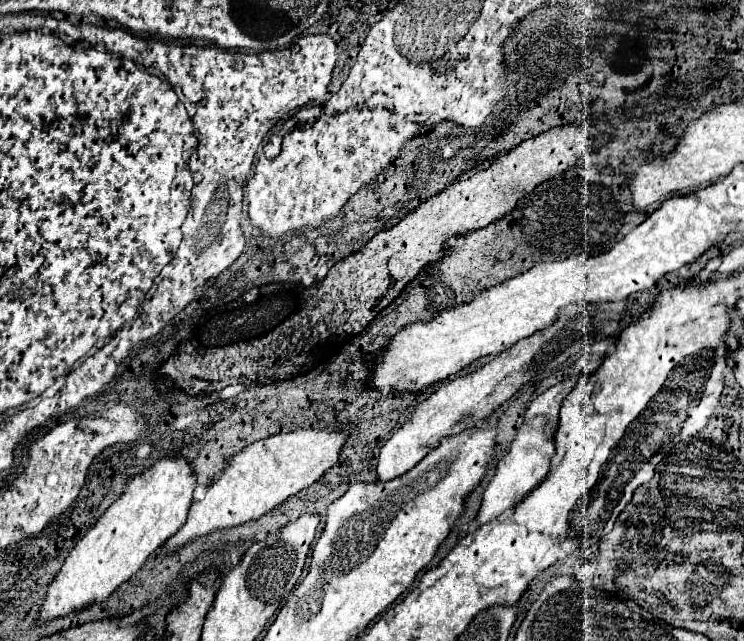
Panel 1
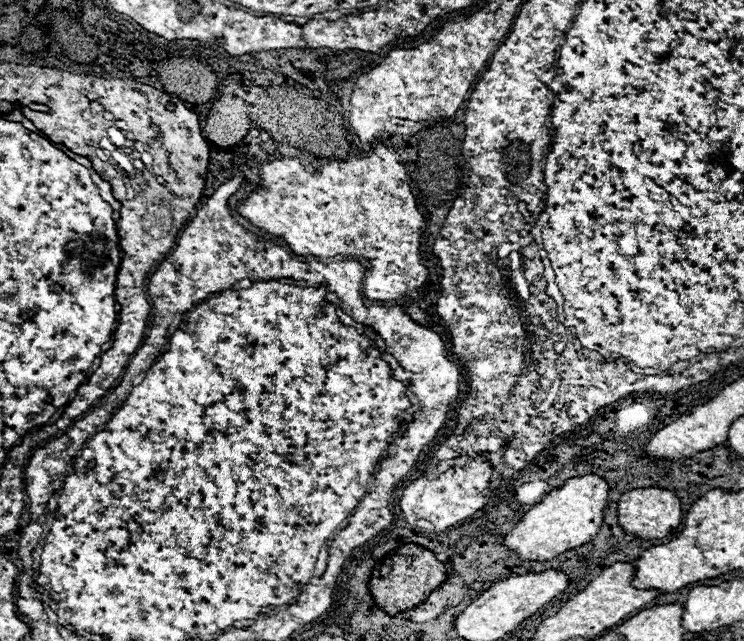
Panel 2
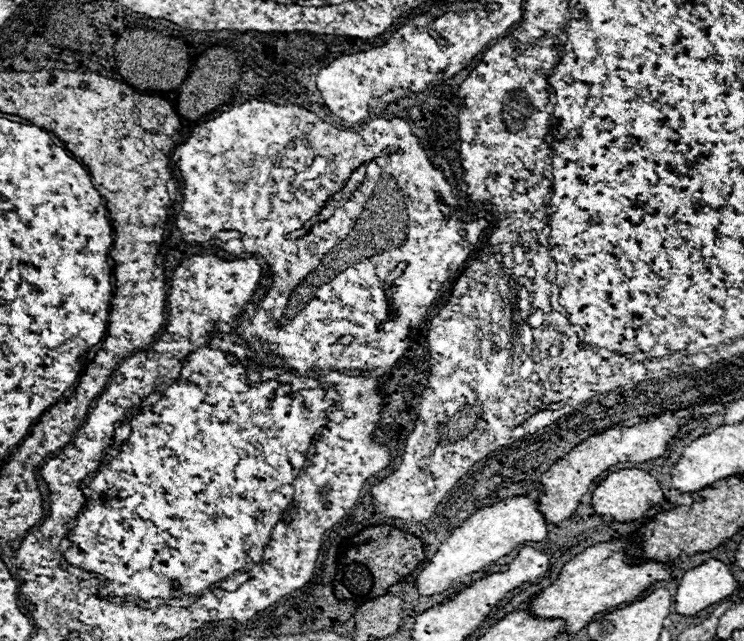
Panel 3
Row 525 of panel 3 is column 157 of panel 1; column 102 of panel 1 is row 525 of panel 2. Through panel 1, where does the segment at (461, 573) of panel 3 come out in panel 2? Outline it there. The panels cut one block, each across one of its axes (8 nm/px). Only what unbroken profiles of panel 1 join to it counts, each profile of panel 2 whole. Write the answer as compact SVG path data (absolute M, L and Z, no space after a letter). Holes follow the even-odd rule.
M596 474L566 480L562 486L550 490L514 524L514 528L504 536L504 546L518 554L520 560L552 560L566 550L590 542L602 526L608 490L608 484Z

